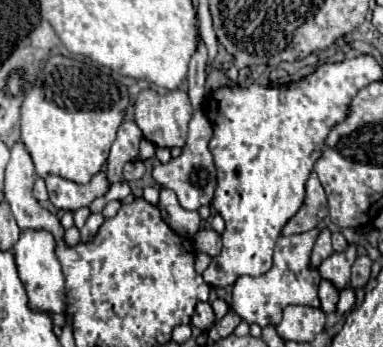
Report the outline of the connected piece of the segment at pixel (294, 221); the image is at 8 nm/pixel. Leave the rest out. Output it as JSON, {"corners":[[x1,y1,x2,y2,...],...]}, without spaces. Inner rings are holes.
{"corners":[[312,172,306,182,306,200,302,208,286,222,282,234,292,236,316,228,328,216,328,202,318,176]]}

